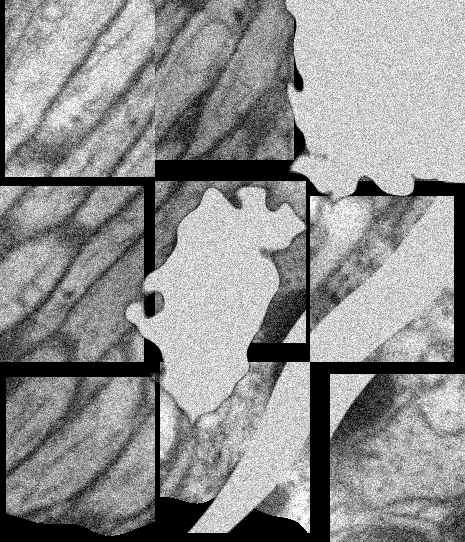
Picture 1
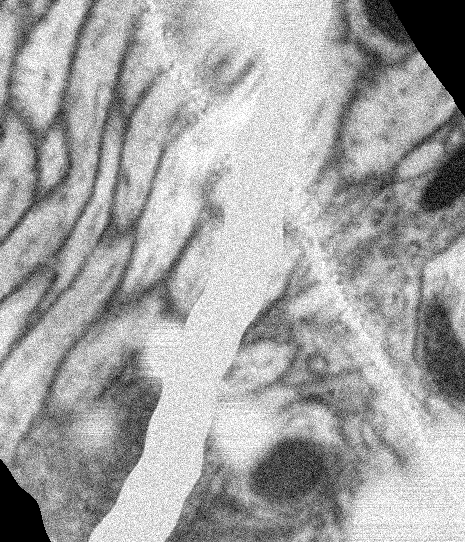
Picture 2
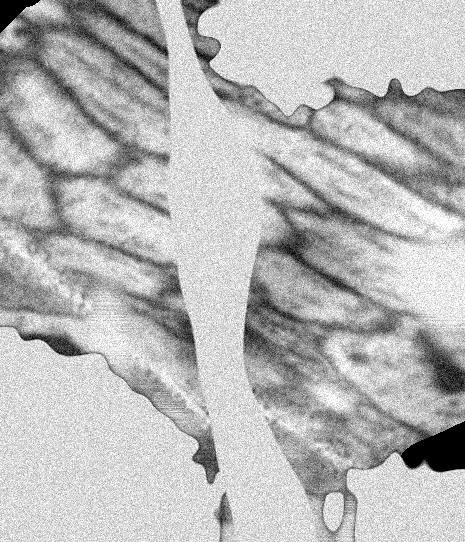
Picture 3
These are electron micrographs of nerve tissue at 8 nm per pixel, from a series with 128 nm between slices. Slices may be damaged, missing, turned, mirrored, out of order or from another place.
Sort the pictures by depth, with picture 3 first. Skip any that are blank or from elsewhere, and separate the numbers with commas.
3, 2, 1

